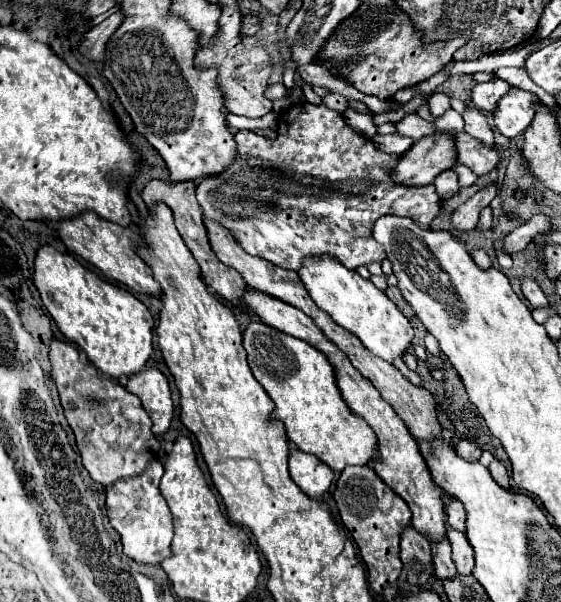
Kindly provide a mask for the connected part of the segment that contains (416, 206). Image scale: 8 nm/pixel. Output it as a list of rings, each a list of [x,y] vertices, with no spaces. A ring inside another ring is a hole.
[[[311,103],[293,105],[279,117],[275,139],[261,137],[253,131],[237,131],[235,143],[237,157],[225,171],[201,179],[197,185],[197,201],[203,215],[217,219],[217,223],[233,231],[233,237],[249,255],[257,255],[277,267],[297,271],[303,259],[333,255],[347,269],[357,269],[359,265],[369,265],[385,257],[385,251],[371,235],[373,223],[381,215],[411,217],[421,227],[429,227],[437,215],[439,197],[433,185],[405,187],[393,183],[389,175],[399,157],[377,149],[371,139],[353,131],[337,111],[327,107]]]

